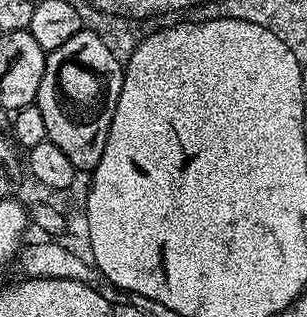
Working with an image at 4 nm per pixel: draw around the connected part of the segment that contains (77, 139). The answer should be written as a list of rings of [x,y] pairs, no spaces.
[[[81,28],[77,34],[70,36],[70,40],[66,40],[66,44],[62,44],[62,48],[54,48],[47,51],[44,60],[44,71],[42,72],[42,84],[38,84],[38,92],[36,93],[35,105],[38,112],[42,112],[42,120],[46,124],[46,132],[48,133],[47,141],[58,144],[58,148],[62,148],[63,154],[70,159],[70,164],[76,166],[77,171],[91,172],[95,170],[98,160],[102,160],[102,148],[106,148],[106,140],[110,132],[110,124],[114,120],[114,112],[118,110],[118,96],[122,92],[122,80],[124,79],[124,66],[122,62],[114,58],[109,48],[99,40],[98,36],[90,29]]]

